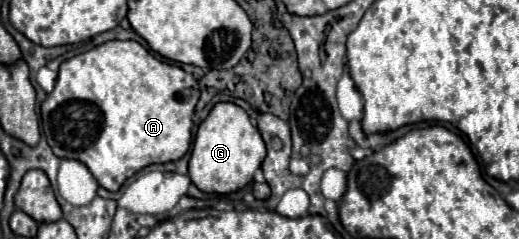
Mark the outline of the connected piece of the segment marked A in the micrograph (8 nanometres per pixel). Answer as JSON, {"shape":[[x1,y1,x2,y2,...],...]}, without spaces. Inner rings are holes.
{"shape":[[109,40,59,66,57,84,41,104,41,126,57,158,75,158,83,162,99,186,105,190,119,190,123,182,141,168,179,160,189,150,191,118,197,100,199,84,183,68,159,60,135,40]]}

